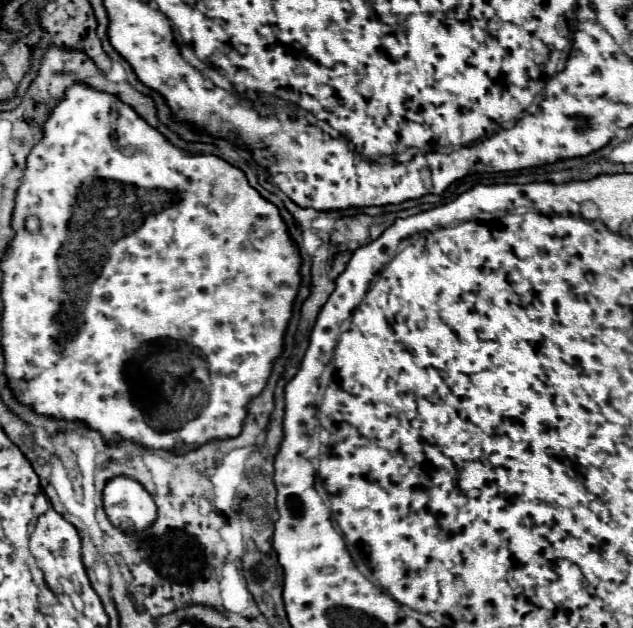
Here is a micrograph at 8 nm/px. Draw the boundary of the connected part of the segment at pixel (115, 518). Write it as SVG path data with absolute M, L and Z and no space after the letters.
M112 478L104 488L104 510L108 520L122 532L144 532L156 520L152 496L132 478Z

